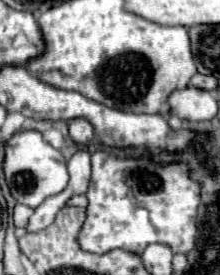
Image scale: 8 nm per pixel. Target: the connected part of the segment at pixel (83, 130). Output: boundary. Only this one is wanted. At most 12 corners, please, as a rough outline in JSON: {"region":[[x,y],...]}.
{"region":[[71,119],[71,139],[87,145],[95,129],[87,119]]}

